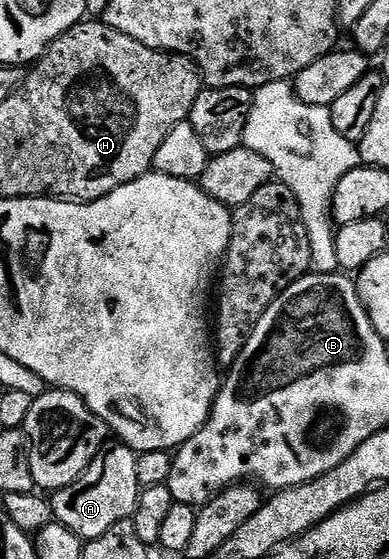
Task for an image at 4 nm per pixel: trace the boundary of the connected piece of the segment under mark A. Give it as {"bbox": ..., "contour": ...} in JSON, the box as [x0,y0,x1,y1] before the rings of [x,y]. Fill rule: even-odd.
{"bbox":[52,441,143,541],"contour":[[[120,441],[102,447],[91,465],[87,465],[85,472],[74,483],[64,487],[62,491],[52,492],[53,519],[71,529],[71,533],[75,533],[83,541],[88,541],[107,533],[111,525],[130,518],[137,509],[137,499],[143,490],[135,473],[137,457],[138,452],[132,451]]]}

